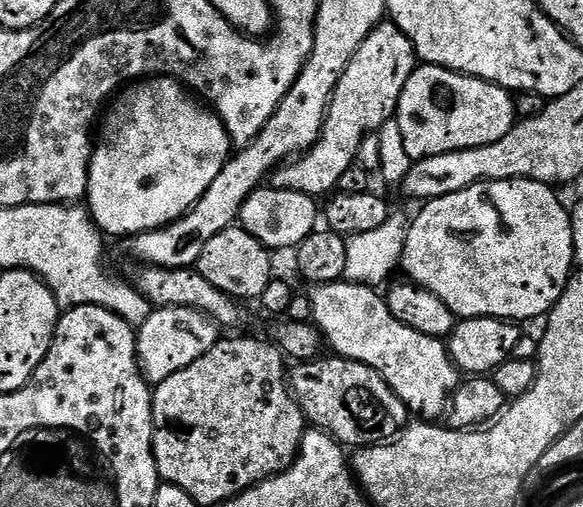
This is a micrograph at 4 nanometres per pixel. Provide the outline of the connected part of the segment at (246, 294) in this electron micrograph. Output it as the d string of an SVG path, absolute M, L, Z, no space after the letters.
M233 227L226 231L218 231L206 247L202 247L202 255L196 260L195 270L200 273L218 291L237 299L243 299L245 302L255 302L266 291L266 283L274 279L272 273L273 254L254 235L250 235L245 229Z

